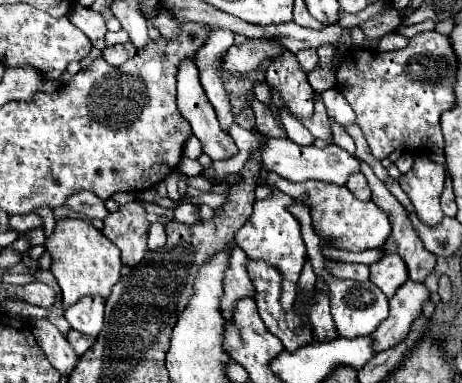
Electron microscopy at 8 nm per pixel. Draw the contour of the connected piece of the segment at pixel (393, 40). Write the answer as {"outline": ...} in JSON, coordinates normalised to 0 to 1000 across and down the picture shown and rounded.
{"outline":[[[846,84],[846,89],[829,94],[829,99],[816,110],[816,131],[820,131],[820,136],[838,136],[838,131],[868,125],[868,120],[877,120],[877,115],[881,115],[881,99],[877,99],[877,94]]]}

